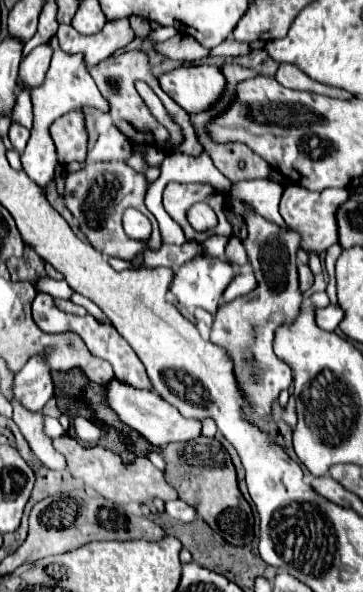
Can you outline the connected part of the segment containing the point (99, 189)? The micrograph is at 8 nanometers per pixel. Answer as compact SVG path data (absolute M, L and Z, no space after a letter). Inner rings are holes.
M99 162L99 164L87 164L79 172L69 172L69 176L65 180L63 198L65 198L65 204L71 210L71 214L79 220L81 232L87 236L89 244L95 250L99 250L103 256L115 256L121 260L131 260L131 258L135 258L135 254L139 254L145 248L149 248L149 250L161 248L157 220L153 218L153 214L143 204L145 192L147 192L147 180L143 174L137 174L135 170L131 170L123 162ZM127 208L137 208L139 212L143 212L151 220L153 232L145 242L131 240L123 232L123 224L121 224L123 214L121 212L125 212Z

